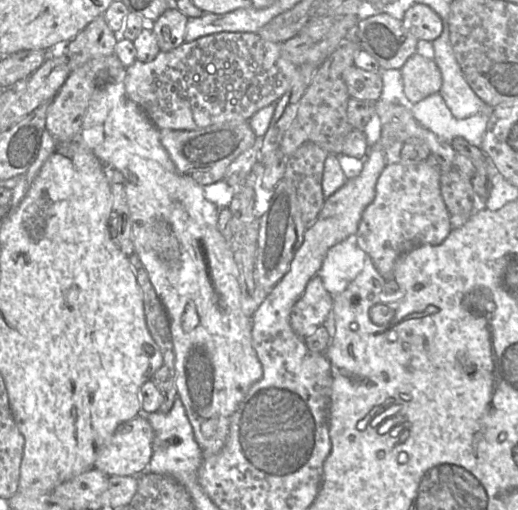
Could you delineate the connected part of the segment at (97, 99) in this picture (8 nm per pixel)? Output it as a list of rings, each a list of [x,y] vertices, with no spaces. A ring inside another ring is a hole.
[[[124,81],[105,84],[94,92],[86,110],[78,139],[90,149],[106,167],[115,168],[124,175],[127,204],[131,213],[134,252],[138,254],[140,261],[147,270],[150,281],[165,307],[170,322],[173,351],[175,355],[175,384],[177,396],[180,397],[183,402],[186,415],[193,428],[195,441],[199,445],[203,459],[215,455],[226,443],[232,414],[245,397],[249,388],[262,377],[262,366],[252,345],[252,319],[243,312],[241,307],[240,288],[231,244],[225,240],[217,226],[220,209],[207,200],[203,186],[199,185],[189,177],[184,177],[178,172],[168,152],[160,141],[160,129],[155,126],[135,102],[127,97]]]

